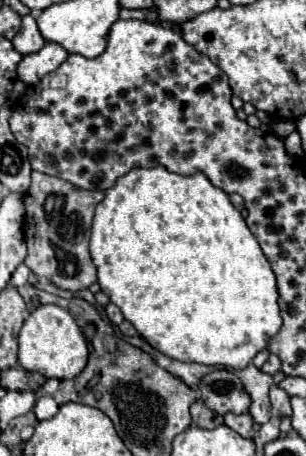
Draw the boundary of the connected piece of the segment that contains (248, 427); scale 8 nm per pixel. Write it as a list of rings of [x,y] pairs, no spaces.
[[[249,412],[243,414],[225,414],[225,424],[229,428],[233,428],[235,432],[239,432],[243,438],[251,438],[253,436],[253,416]]]

